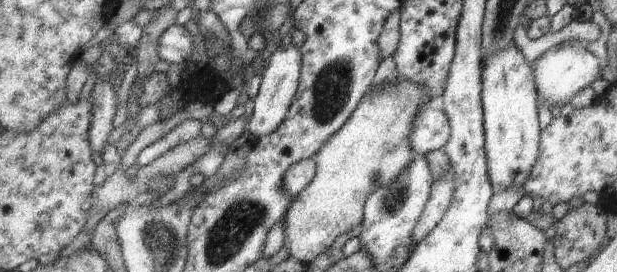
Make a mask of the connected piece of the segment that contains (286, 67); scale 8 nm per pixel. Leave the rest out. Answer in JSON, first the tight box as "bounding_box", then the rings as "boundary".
{"bounding_box":[247,43,302,139],"boundary":[[[290,43],[284,48],[278,46],[268,60],[262,75],[259,92],[255,96],[253,115],[247,123],[247,128],[255,139],[274,134],[286,122],[294,98],[297,97],[300,74],[302,74],[302,52],[294,44]]]}

